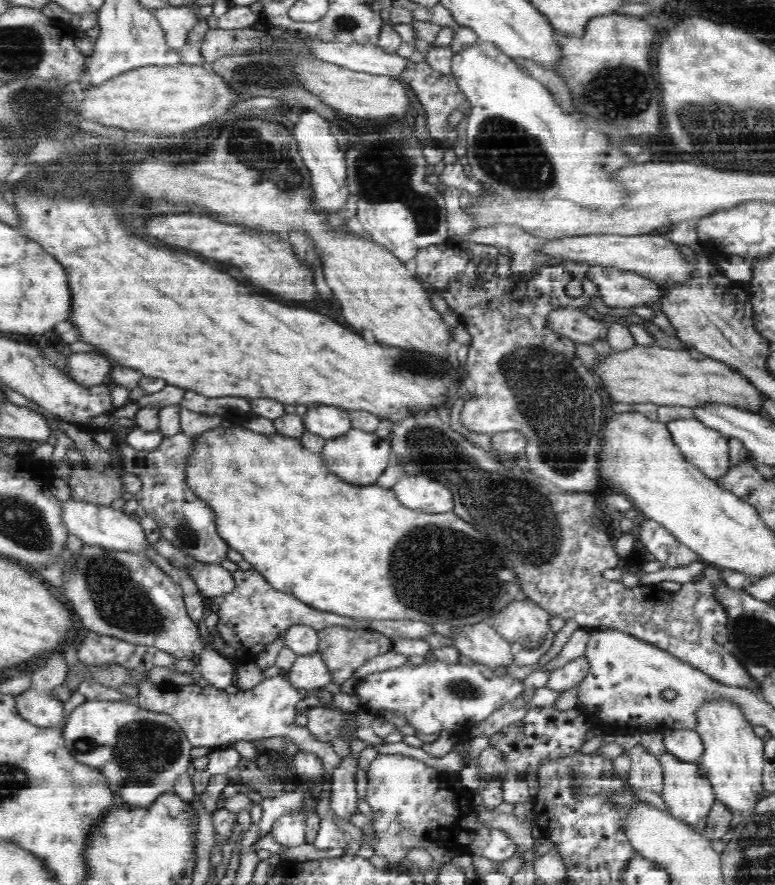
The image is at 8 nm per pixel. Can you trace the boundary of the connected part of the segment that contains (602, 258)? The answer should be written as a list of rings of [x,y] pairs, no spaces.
[[[660,233],[647,235],[621,236],[618,234],[584,234],[574,237],[557,237],[544,239],[532,250],[534,255],[544,255],[545,258],[558,258],[583,262],[588,265],[614,267],[622,271],[640,274],[654,283],[664,283],[669,279],[682,281],[689,276],[691,270],[683,258],[676,253],[675,244]]]

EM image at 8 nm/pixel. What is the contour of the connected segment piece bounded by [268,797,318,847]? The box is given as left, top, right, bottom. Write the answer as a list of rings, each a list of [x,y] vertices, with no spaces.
[[[311,798],[306,812],[290,812],[274,820],[268,837],[288,847],[306,843],[306,821],[309,814],[316,813],[317,804],[318,798]]]

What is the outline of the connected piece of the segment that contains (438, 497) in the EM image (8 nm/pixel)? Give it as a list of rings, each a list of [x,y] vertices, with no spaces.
[[[405,475],[392,489],[398,500],[408,508],[421,510],[428,514],[453,510],[450,491],[426,476]]]

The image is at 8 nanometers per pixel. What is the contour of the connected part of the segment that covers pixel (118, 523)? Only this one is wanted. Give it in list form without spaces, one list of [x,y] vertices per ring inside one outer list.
[[[70,497],[69,500],[59,501],[60,519],[69,534],[78,536],[85,544],[99,544],[104,548],[115,548],[116,550],[133,550],[144,554],[147,547],[144,531],[140,523],[122,511],[118,511],[104,504],[88,502],[79,498]]]

